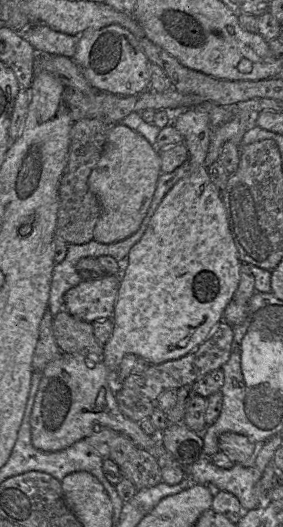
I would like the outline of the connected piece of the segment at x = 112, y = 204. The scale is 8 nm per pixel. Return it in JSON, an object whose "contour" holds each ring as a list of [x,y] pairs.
{"contour":[[[122,123],[113,125],[101,157],[88,178],[89,189],[101,205],[93,240],[111,244],[136,233],[151,205],[161,173],[160,150]]]}

